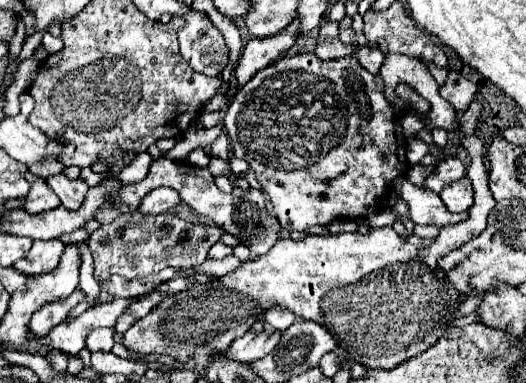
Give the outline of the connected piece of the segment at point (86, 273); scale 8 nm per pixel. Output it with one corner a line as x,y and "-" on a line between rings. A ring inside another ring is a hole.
79,242
78,248
82,260
79,270
78,288
86,294
86,298
85,302
80,302
70,311
69,316
71,318
78,317
90,308
100,293
100,286
93,276
94,266
92,253
85,242

